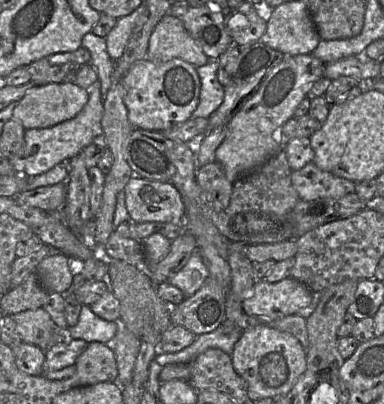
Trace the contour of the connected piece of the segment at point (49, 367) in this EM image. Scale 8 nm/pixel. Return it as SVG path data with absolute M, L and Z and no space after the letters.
M64 337L45 351L43 374L61 370L76 363L77 358L86 349L88 342L82 339Z

